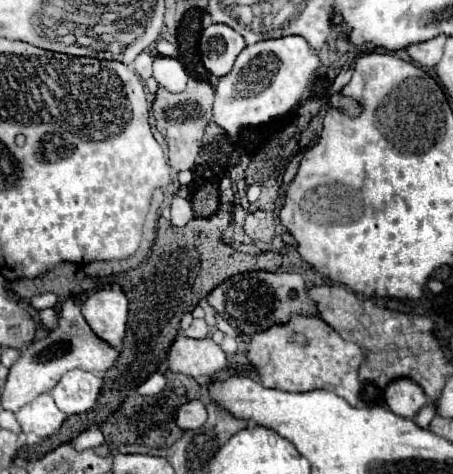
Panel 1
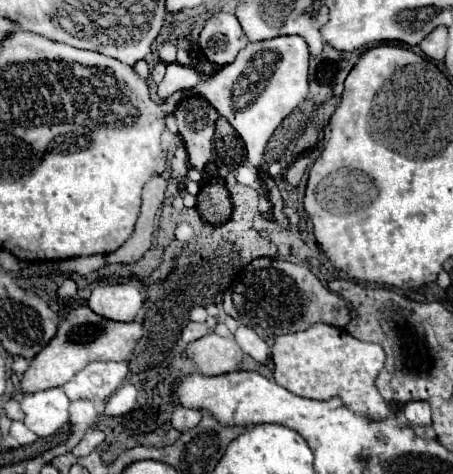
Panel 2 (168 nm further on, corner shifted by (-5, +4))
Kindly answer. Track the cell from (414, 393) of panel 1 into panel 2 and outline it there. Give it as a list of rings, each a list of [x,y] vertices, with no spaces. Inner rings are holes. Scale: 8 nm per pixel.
[[[408,402],[404,406],[404,416],[414,426],[424,426],[426,430],[432,428],[432,412],[430,412],[428,402]]]

